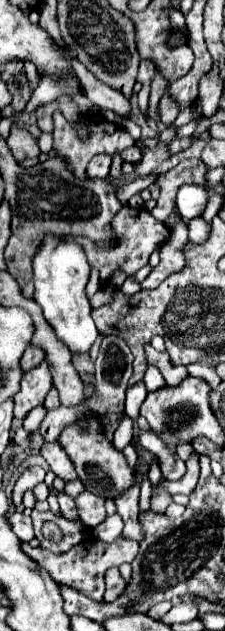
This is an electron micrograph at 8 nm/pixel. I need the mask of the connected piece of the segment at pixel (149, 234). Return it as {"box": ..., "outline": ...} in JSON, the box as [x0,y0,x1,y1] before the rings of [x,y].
{"box":[67,208,169,278],"outline":[[[121,208],[113,222],[111,222],[111,228],[113,228],[113,242],[109,246],[109,252],[103,252],[103,248],[99,248],[93,240],[85,238],[85,236],[77,236],[77,238],[67,238],[67,240],[75,240],[77,244],[83,246],[85,254],[87,254],[87,260],[93,268],[97,268],[101,272],[101,278],[109,278],[113,276],[113,272],[117,268],[123,268],[125,272],[129,274],[135,274],[139,268],[143,268],[147,262],[149,262],[149,256],[153,252],[153,248],[157,248],[159,244],[163,244],[167,238],[169,238],[169,230],[163,222],[157,222],[147,210],[135,210],[135,208]]]}

